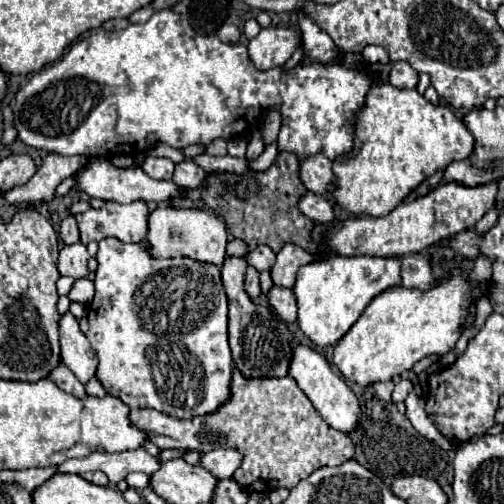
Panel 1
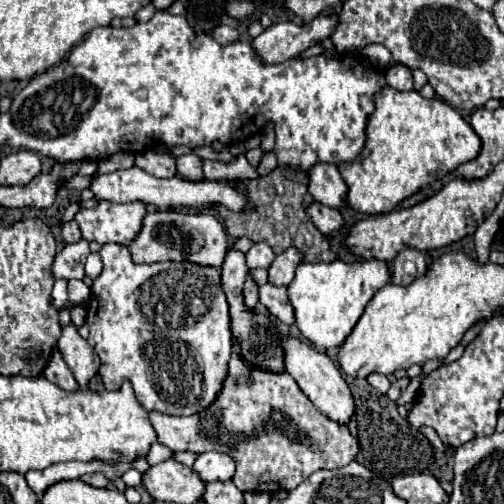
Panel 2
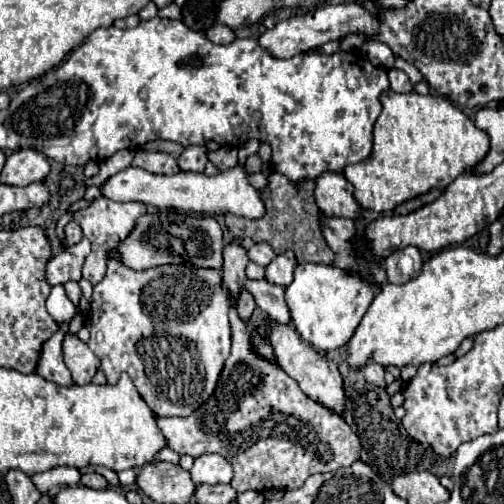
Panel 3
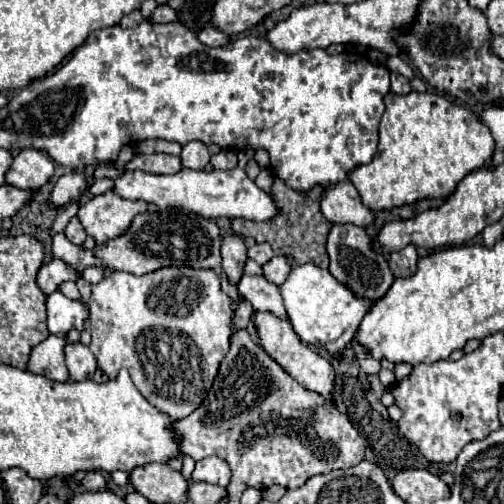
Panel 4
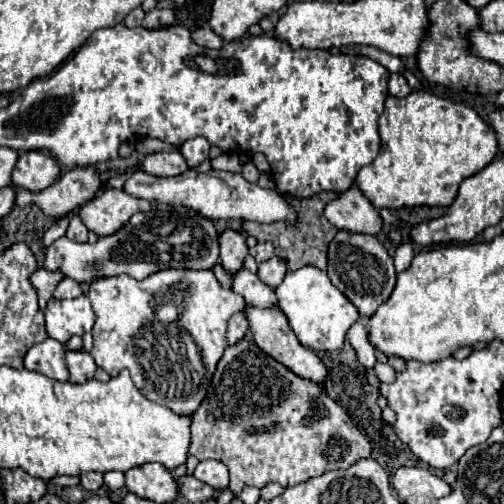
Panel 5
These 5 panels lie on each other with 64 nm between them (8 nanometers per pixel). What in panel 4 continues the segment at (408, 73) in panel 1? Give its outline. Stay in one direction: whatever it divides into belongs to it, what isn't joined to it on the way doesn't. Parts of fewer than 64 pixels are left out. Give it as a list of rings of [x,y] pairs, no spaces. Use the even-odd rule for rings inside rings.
[[[392,72],[392,92],[394,94],[408,94],[412,88],[410,88],[410,80],[408,78],[404,78],[402,74],[398,74],[398,72]]]

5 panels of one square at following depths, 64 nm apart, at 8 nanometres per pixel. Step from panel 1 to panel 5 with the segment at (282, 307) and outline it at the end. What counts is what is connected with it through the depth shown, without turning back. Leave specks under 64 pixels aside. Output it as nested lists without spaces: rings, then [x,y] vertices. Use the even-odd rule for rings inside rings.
[[[238,270],[236,276],[232,278],[234,292],[242,294],[246,298],[246,304],[256,306],[256,308],[274,308],[276,304],[276,292],[274,288],[268,288],[258,274],[252,274],[248,270]]]

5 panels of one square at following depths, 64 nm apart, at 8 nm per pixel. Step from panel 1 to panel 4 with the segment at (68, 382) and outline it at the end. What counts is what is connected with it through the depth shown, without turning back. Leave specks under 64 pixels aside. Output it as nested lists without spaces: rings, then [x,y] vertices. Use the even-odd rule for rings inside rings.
[[[50,334],[42,344],[38,344],[32,350],[28,370],[40,376],[46,376],[50,380],[56,380],[56,382],[66,382],[68,368],[64,364],[64,346],[66,346],[64,336]]]

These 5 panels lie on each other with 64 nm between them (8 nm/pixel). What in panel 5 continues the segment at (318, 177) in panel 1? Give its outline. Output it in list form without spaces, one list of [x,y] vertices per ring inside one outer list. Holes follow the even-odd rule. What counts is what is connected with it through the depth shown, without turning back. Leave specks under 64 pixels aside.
[[[356,186],[342,192],[336,200],[330,200],[324,206],[324,216],[328,216],[338,230],[376,234],[382,228],[380,214]]]

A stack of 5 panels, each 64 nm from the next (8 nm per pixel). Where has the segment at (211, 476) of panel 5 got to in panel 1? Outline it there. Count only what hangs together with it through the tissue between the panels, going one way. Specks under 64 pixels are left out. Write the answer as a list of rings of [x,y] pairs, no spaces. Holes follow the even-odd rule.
[[[218,448],[208,454],[202,454],[200,466],[208,468],[218,480],[232,478],[236,468],[242,464],[242,452],[236,448]]]

